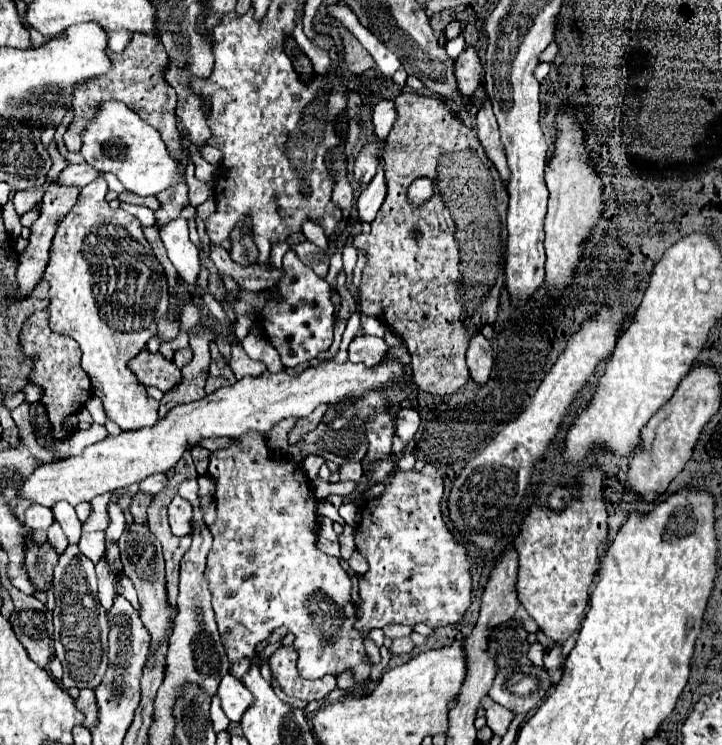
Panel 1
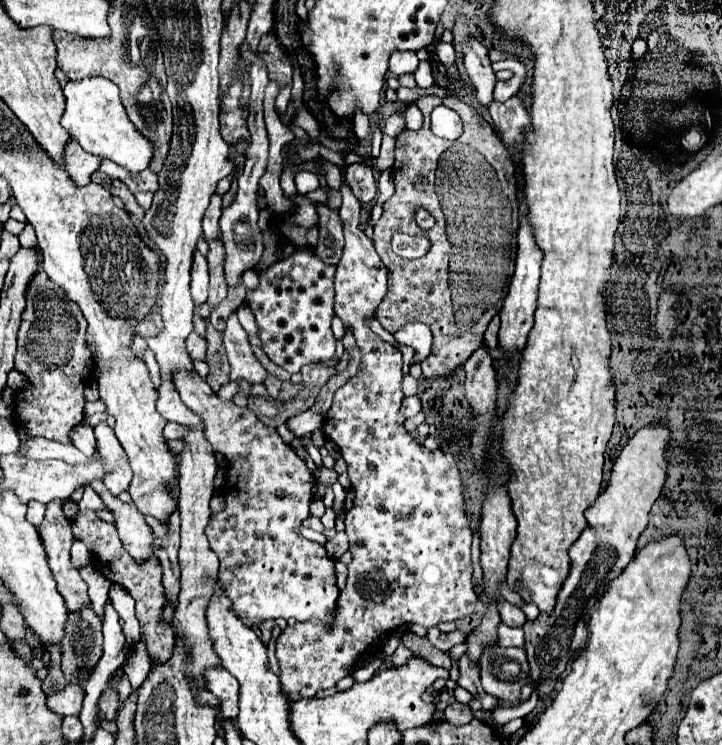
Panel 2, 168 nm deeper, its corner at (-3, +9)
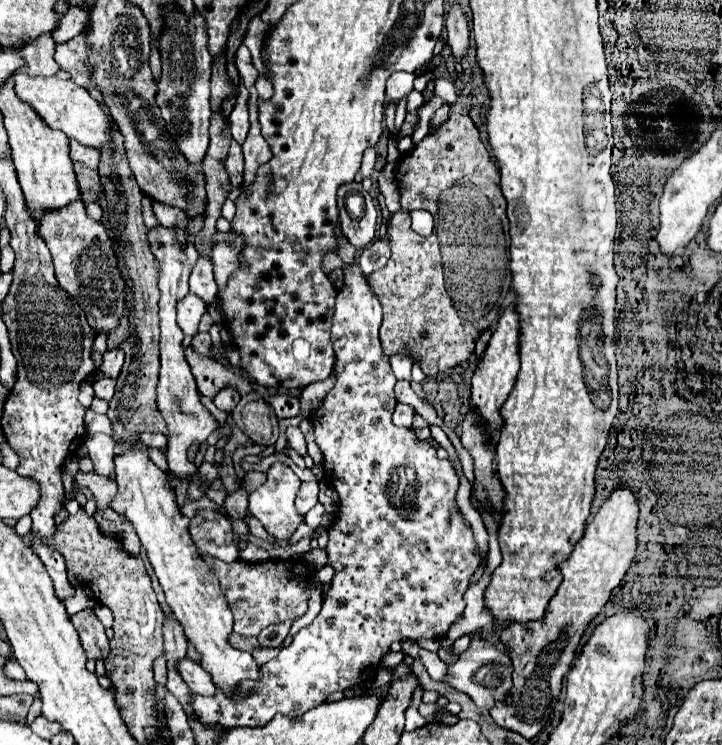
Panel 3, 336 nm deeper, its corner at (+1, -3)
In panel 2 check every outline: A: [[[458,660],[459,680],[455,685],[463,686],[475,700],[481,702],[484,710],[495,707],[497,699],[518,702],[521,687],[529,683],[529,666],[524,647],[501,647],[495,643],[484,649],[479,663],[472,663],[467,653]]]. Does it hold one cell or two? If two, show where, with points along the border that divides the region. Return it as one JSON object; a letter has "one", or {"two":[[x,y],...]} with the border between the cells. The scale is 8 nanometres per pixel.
{"A":{"two":[[478,663],[478,676],[481,687],[496,699]]}}

